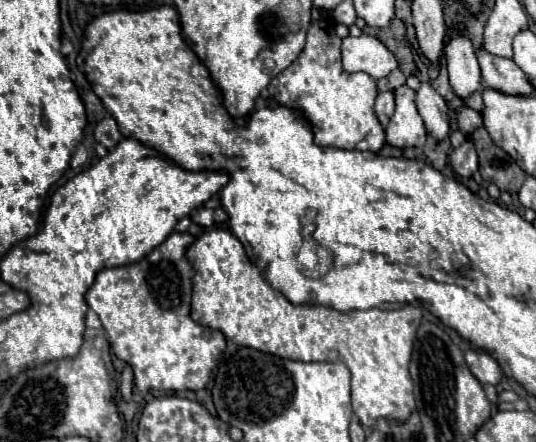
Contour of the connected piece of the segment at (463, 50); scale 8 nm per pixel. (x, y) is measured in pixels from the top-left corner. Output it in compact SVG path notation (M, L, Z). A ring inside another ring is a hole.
M454 34L444 48L448 72L450 72L450 86L458 98L468 98L472 92L480 88L480 66L472 44L468 38Z

